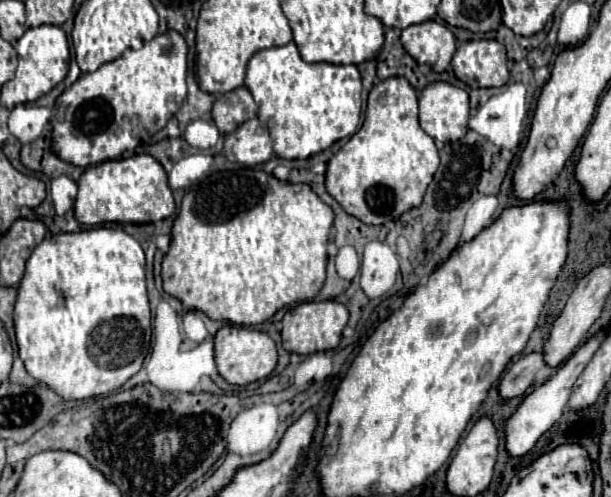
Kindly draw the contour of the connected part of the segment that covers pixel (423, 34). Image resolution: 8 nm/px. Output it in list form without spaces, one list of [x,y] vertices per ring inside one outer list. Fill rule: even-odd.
[[[428,20],[402,30],[402,46],[418,62],[430,66],[434,72],[444,72],[456,52],[454,34],[440,22]]]

